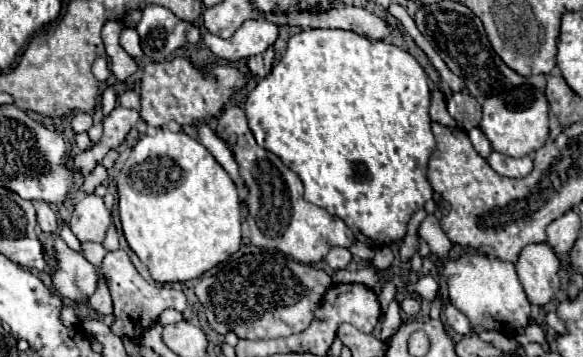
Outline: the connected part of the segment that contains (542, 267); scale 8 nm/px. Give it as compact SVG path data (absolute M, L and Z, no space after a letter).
M527 244L517 262L515 270L525 288L529 302L543 306L559 290L559 258L549 244Z

